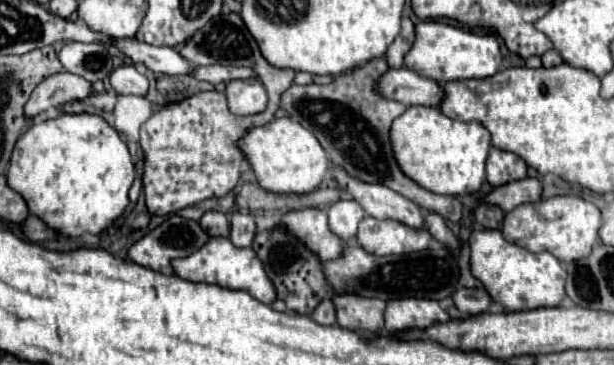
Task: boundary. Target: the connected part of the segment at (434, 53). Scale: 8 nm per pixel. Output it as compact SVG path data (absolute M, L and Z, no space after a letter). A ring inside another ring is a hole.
M434 20L420 22L416 26L416 42L404 58L406 68L436 82L488 78L498 72L500 62L502 62L500 46L492 34L474 34L470 30L444 22L434 22Z

